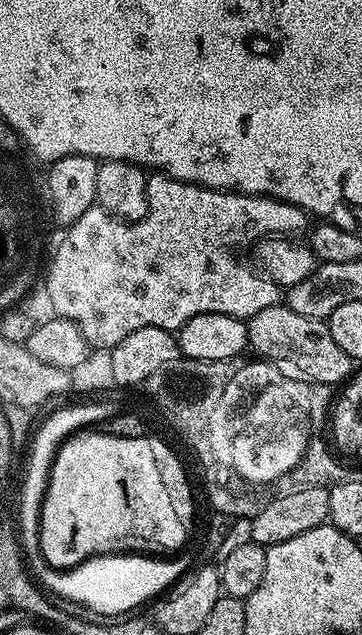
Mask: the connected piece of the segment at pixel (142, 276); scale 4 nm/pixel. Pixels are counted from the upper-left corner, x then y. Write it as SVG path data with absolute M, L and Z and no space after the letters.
M163 174L148 176L148 195L148 213L141 220L119 220L99 206L88 208L86 214L67 225L65 232L68 233L61 238L48 264L48 300L56 311L53 313L59 319L74 322L93 349L110 350L122 342L126 334L134 334L134 330L142 330L142 326L179 330L198 314L247 318L258 314L258 310L281 303L280 285L255 267L247 268L236 257L236 251L270 236L303 233L309 227L309 213L273 196L223 192L220 188L187 184Z

